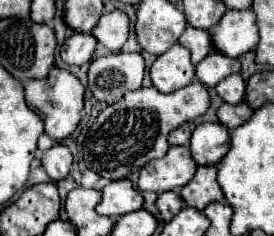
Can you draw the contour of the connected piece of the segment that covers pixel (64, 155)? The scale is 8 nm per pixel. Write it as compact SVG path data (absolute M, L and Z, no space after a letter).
M56 143L52 149L42 153L42 167L46 169L52 181L68 177L70 165L72 165L72 153L64 143Z

